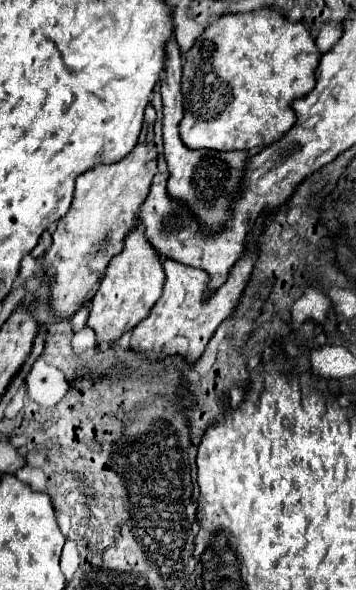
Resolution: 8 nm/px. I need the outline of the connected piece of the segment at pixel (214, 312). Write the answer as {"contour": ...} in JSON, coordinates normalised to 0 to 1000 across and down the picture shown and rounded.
{"contour":[[[725,381],[702,395],[702,402],[697,402],[697,415],[708,419],[702,432],[680,436],[652,453],[640,476],[618,490],[607,490],[607,497],[590,503],[590,510],[573,510],[573,493],[579,493],[579,480],[584,480],[579,459],[461,439],[461,459],[466,459],[461,497],[438,510],[438,517],[427,520],[427,531],[416,534],[416,541],[393,544],[376,554],[371,575],[365,575],[365,592],[382,598],[404,598],[416,608],[506,602],[522,608],[528,619],[545,615],[567,602],[573,588],[584,585],[584,578],[596,575],[596,568],[607,564],[618,547],[629,547],[669,520],[669,510],[685,497],[685,486],[702,476],[708,449],[719,442],[719,405],[725,405],[730,392],[736,392],[736,381]]]}

